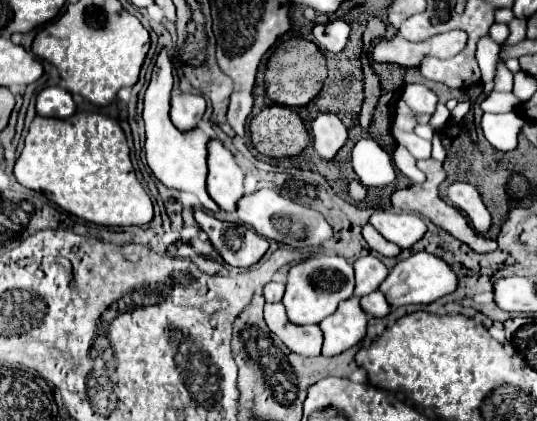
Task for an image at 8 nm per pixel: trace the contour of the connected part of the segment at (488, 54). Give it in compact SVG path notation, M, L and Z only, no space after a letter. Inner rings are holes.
M488 35L478 41L478 45L476 45L476 61L480 65L484 83L492 81L494 67L496 67L496 61L498 61L498 53L500 53L500 45L496 41L492 41Z

